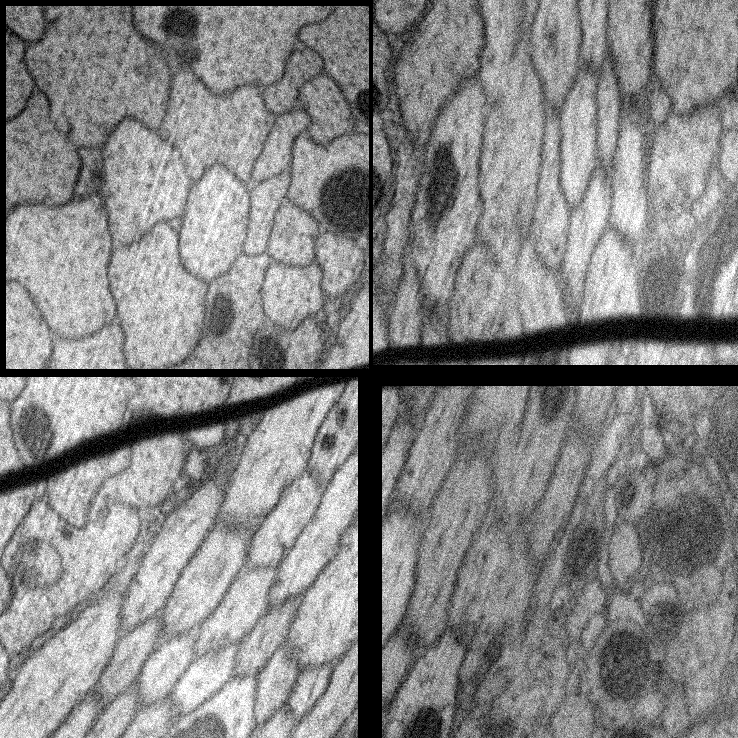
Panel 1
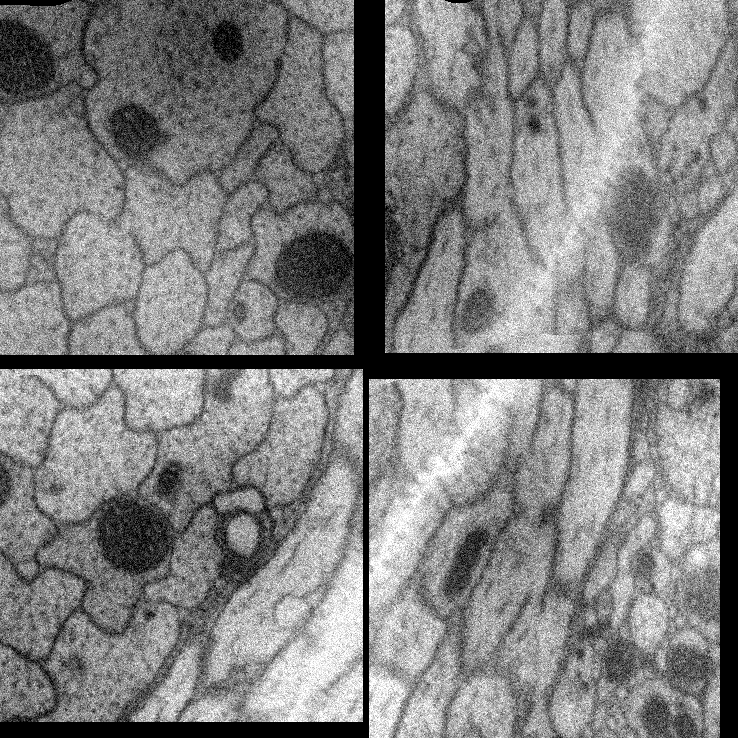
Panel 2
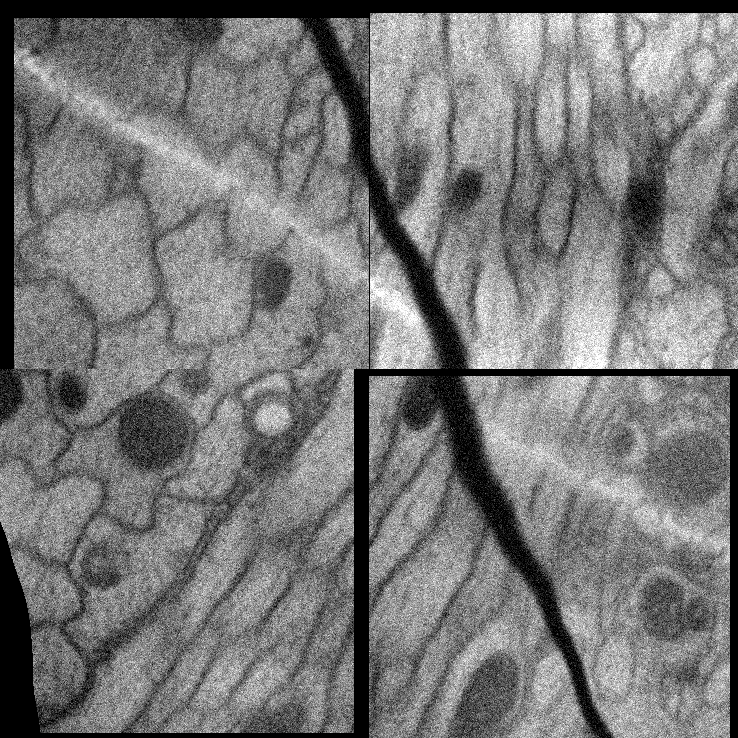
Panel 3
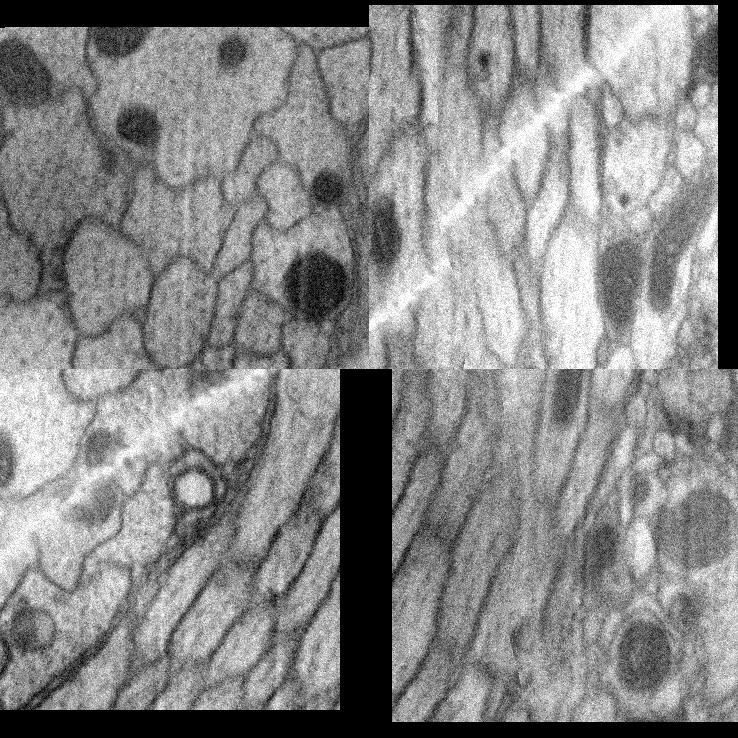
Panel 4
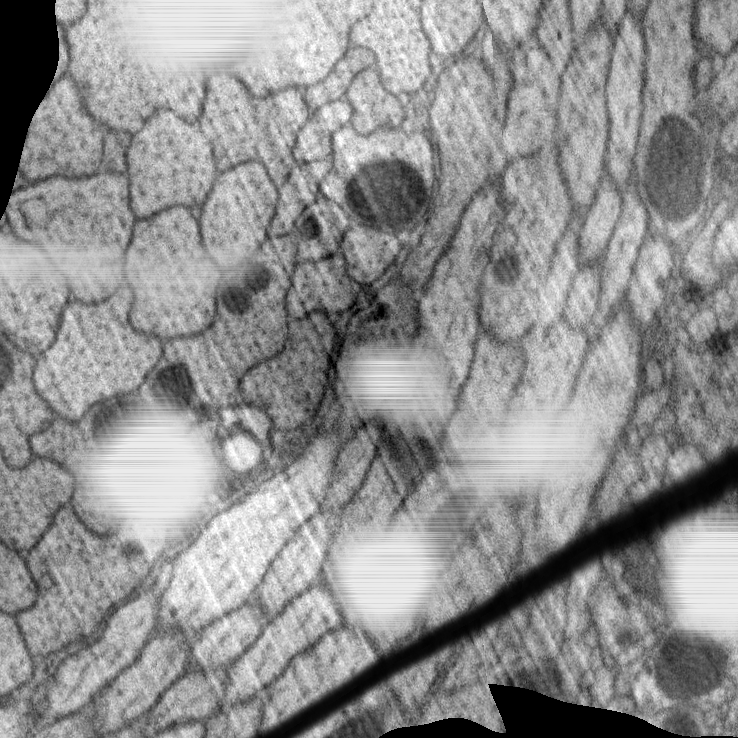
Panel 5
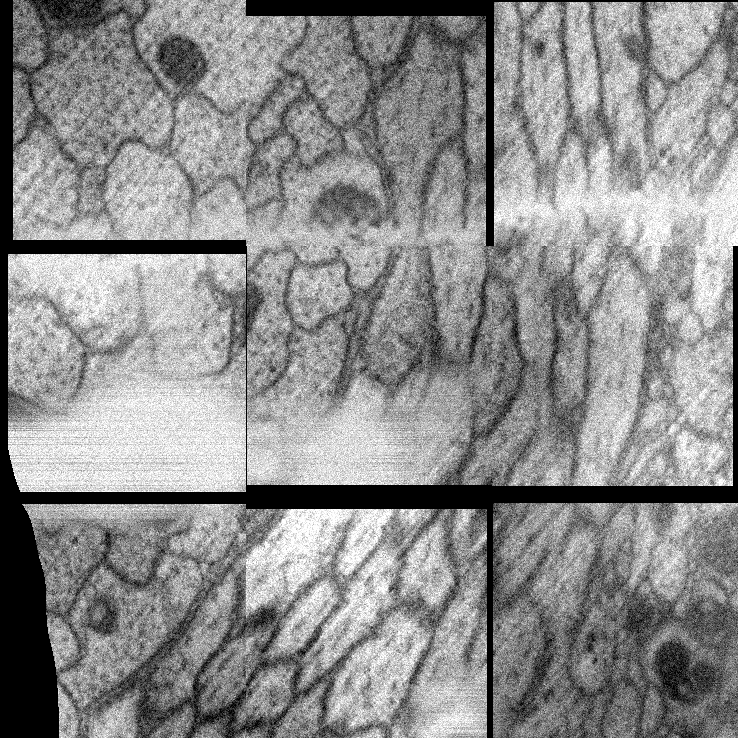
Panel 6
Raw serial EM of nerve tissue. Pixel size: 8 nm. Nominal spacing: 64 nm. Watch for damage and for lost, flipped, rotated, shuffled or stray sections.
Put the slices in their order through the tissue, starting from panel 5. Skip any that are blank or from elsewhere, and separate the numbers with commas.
5, 2, 6, 3, 1, 4

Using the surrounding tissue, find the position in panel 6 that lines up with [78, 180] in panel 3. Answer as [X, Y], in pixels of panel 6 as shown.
[49, 189]

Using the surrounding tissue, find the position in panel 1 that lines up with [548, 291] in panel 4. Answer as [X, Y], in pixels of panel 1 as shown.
[590, 300]

